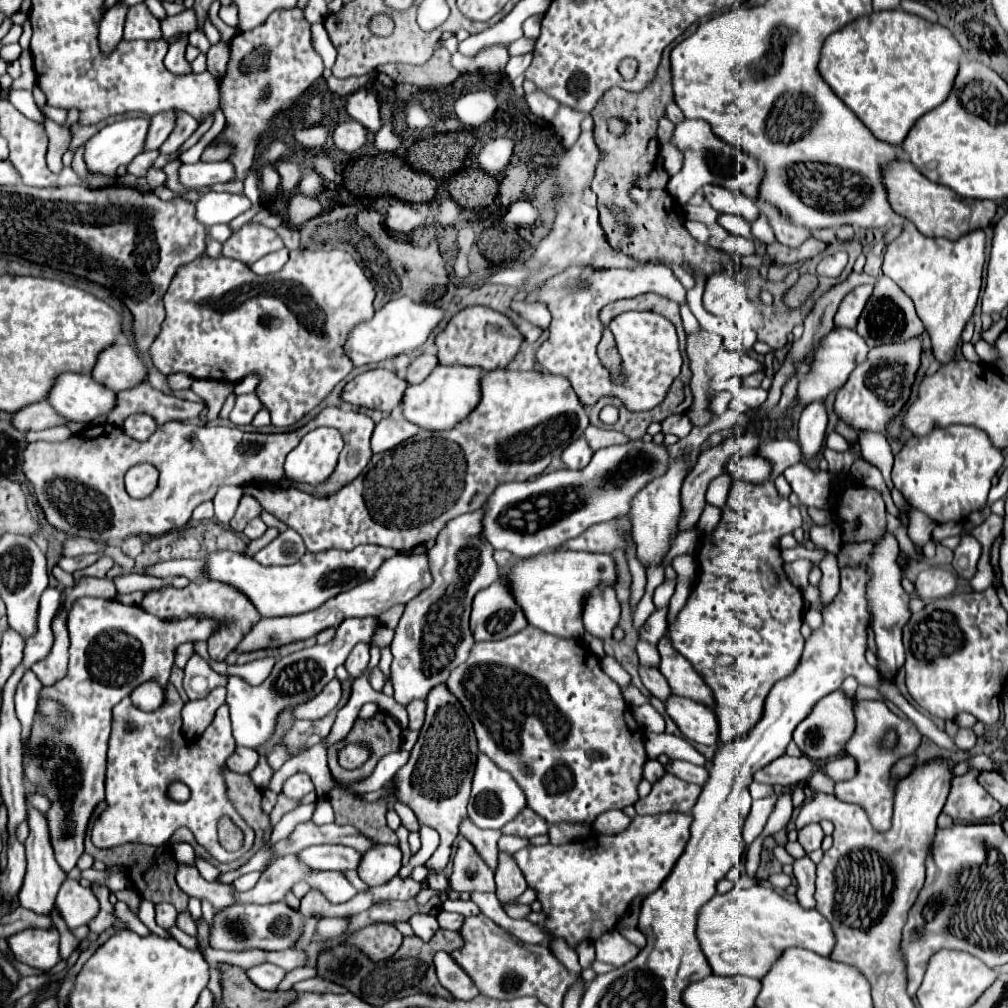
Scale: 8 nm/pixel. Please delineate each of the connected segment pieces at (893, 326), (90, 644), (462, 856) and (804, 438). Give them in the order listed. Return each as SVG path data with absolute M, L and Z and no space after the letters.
M880 276L874 284L874 294L870 296L860 320L856 332L866 340L870 348L884 346L890 342L908 342L910 338L918 338L924 332L924 324L916 314L914 302L894 284L894 280Z
M82 596L72 602L66 626L70 638L68 674L52 688L44 688L42 696L62 702L72 712L74 720L68 734L58 740L54 756L46 756L42 754L42 746L48 740L46 728L42 728L44 724L38 716L34 718L30 736L32 760L24 766L24 772L36 786L42 786L46 796L52 800L52 808L46 814L52 834L50 838L56 862L64 872L70 872L84 852L88 818L94 806L104 800L104 772L112 708L146 680L158 678L164 688L174 664L174 648L182 642L210 638L220 622L210 622L210 618L166 622L146 614L140 606L126 606L118 600Z
M460 840L454 856L452 888L458 892L494 892L494 872L484 864L468 840Z
M812 402L804 408L798 420L798 440L806 460L814 460L820 456L826 438L826 424L828 416L824 402Z

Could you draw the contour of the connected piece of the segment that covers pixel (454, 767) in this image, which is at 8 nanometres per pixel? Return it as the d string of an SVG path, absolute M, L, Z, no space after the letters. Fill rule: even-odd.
M446 684L434 686L426 698L426 704L426 722L420 730L418 742L410 752L410 760L396 772L392 784L396 800L410 806L422 826L430 826L440 834L440 846L428 860L428 868L442 870L448 864L452 842L460 832L458 826L462 824L462 818L468 818L466 806L470 782L480 750L470 718L458 698L450 694Z

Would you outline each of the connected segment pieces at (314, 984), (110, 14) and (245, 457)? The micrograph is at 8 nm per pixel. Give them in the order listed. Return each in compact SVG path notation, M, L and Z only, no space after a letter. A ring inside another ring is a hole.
M308 978L308 980L302 980L298 984L294 984L294 990L296 992L316 992L316 994L322 994L322 992L334 992L334 994L342 994L346 992L346 988L334 984L334 982L328 982L328 980L322 980L322 978Z
M116 4L114 8L110 8L102 22L100 22L100 34L98 34L98 42L100 42L100 50L106 52L106 56L110 56L110 52L116 50L118 42L122 40L122 28L124 28L124 18L126 18L126 4Z
M322 410L318 418L310 420L304 428L288 434L258 434L242 432L236 426L198 426L184 422L168 422L156 430L146 442L138 442L112 424L88 426L84 432L66 442L32 442L24 452L24 474L34 486L38 504L42 506L48 522L58 530L88 538L94 542L116 542L132 534L162 536L174 528L182 528L192 510L204 500L212 500L220 486L244 484L276 484L286 480L284 458L304 434L318 426L332 426L344 438L344 450L336 472L322 484L310 486L290 482L312 496L330 496L350 484L370 462L370 436L374 422L370 416L352 410ZM148 462L160 472L158 488L144 500L130 498L124 488L124 474L134 464Z

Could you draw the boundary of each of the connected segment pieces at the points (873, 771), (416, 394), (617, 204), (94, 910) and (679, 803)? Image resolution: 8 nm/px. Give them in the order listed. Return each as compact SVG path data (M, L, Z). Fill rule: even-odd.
M862 700L854 702L854 714L856 714L856 732L846 744L846 752L852 754L858 762L858 774L852 780L838 782L834 786L834 796L844 802L860 804L876 830L888 830L892 820L892 796L894 796L894 784L890 782L890 768L898 758L910 756L918 744L920 744L920 732L910 720L900 720L894 712L888 710L884 700ZM894 730L898 734L898 744L894 748L880 746L880 740L884 740L886 732Z
M438 366L422 384L412 384L406 388L404 394L404 418L424 430L450 430L462 418L466 418L474 406L480 402L480 388L482 388L482 368L468 368L468 366Z
M699 22L692 24L684 34L664 49L660 68L658 68L658 72L662 72L662 74L658 76L654 86L648 86L644 92L638 92L638 94L626 92L622 88L610 88L598 100L596 108L592 110L592 118L596 122L594 136L596 136L598 146L606 148L606 156L596 168L596 176L592 180L592 190L598 194L600 224L608 236L610 246L630 254L632 258L660 262L660 264L666 264L672 258L678 258L678 264L680 264L680 260L686 258L686 262L690 262L694 266L694 270L698 270L704 276L710 276L730 256L716 250L716 248L700 244L690 236L690 232L684 226L684 220L686 220L684 210L672 196L668 196L664 190L650 190L652 196L644 206L638 206L628 198L628 188L632 186L634 176L648 174L654 168L656 158L660 154L660 150L658 150L660 148L658 146L660 144L658 142L658 120L664 116L664 112L666 112L664 108L670 102L674 102L670 53L682 40L692 35L699 25ZM614 116L624 122L624 132L618 136L608 130L608 120Z
M64 880L58 896L56 908L64 916L70 930L92 922L100 910L100 902L92 888L82 888L76 880Z
M664 774L658 782L652 784L652 792L646 798L640 798L634 808L636 814L656 814L656 812L690 812L698 794L702 792L700 786L684 782L674 774Z

